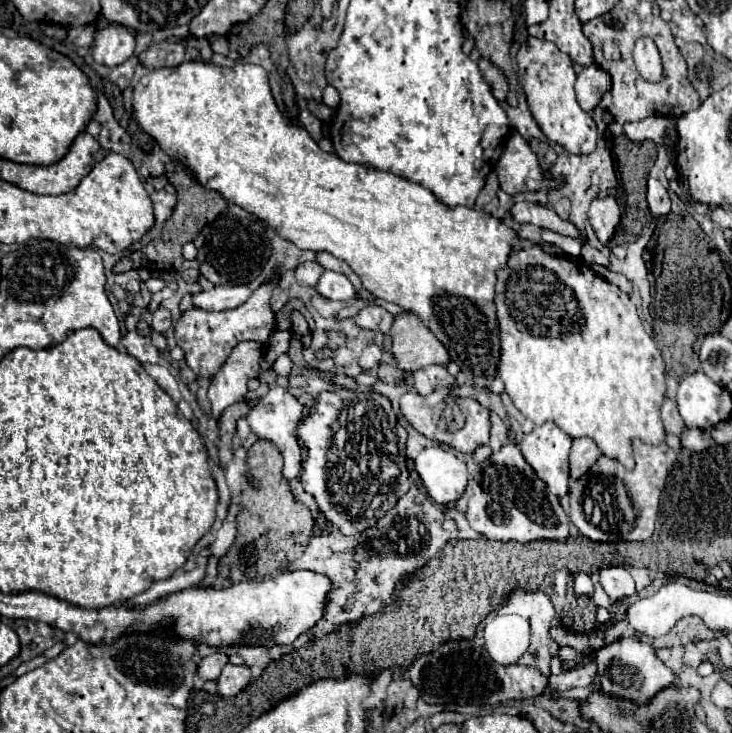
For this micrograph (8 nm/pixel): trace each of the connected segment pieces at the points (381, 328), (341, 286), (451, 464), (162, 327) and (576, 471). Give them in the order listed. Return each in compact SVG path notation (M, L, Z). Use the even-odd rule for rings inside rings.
M367 306L367 308L363 308L363 310L355 316L355 322L357 322L361 328L387 334L387 332L391 330L393 316L391 316L385 308L381 308L381 306Z
M327 270L321 276L321 280L317 282L315 288L327 300L351 300L357 296L357 290L353 288L353 284L349 282L347 276L339 274L339 272L331 272L331 270Z
M435 443L421 450L415 458L415 470L433 502L447 506L463 496L468 484L467 460L469 456L447 445Z
M159 306L159 308L153 312L151 328L153 328L153 332L165 334L165 332L171 328L171 314L169 314L169 310L165 310L163 306Z
M577 438L573 440L571 446L571 454L569 454L569 470L571 470L571 478L577 480L581 478L601 456L597 444L591 438Z

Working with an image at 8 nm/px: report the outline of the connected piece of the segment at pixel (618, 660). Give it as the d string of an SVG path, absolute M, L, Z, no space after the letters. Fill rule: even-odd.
M637 638L617 640L601 650L597 650L597 674L601 678L601 690L613 698L631 700L637 706L649 704L663 688L679 688L681 682L677 674L665 666L649 644Z

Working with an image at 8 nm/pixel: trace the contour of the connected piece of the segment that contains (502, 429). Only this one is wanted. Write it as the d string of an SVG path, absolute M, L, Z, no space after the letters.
M491 412L491 440L489 440L489 446L495 452L507 442L509 442L509 428L505 426L505 422L495 412Z

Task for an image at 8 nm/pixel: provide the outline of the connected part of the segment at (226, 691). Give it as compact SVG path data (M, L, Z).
M227 664L217 680L221 696L235 696L239 694L251 680L251 670L247 666L233 666Z

